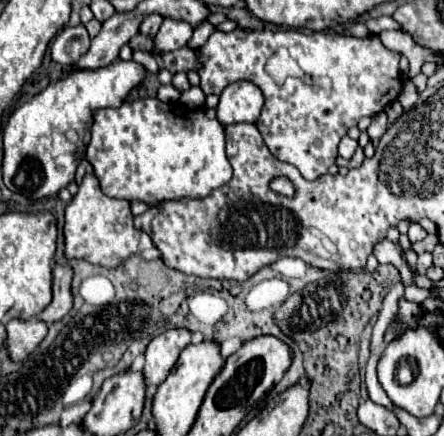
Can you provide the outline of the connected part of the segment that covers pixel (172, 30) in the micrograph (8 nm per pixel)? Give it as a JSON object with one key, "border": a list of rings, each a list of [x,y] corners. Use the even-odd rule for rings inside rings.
{"border":[[[165,18],[159,32],[157,32],[157,36],[153,38],[151,56],[159,58],[165,52],[183,48],[189,42],[191,34],[193,34],[193,28],[187,22],[175,22],[171,18]]]}

